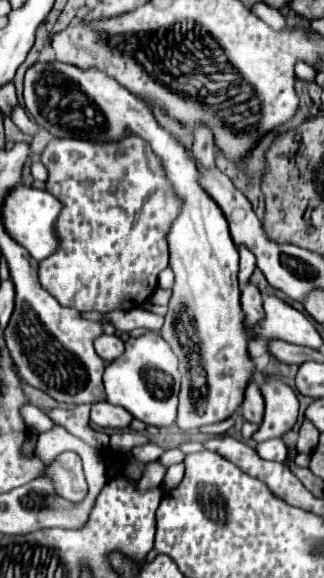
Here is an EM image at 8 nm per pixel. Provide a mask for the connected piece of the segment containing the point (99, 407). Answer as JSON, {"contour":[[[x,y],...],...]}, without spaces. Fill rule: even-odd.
{"contour":[[[96,402],[92,404],[90,420],[100,428],[128,428],[134,416],[130,416],[130,412],[126,412],[124,408],[118,408],[106,402]]]}

